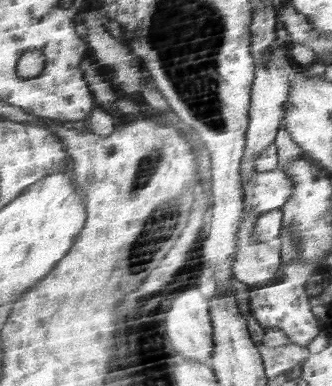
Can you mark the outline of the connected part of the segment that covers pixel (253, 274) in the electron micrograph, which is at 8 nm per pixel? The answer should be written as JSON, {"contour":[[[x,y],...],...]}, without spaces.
{"contour":[[[247,212],[239,231],[239,248],[234,274],[250,288],[267,286],[276,281],[275,274],[282,270],[282,252],[277,243],[255,239],[255,228],[260,216]]]}

